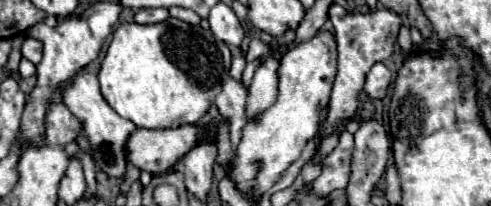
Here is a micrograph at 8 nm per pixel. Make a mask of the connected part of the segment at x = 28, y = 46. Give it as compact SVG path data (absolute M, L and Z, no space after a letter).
M26 38L20 52L22 52L22 58L30 60L32 64L38 64L40 58L42 58L42 46L40 46L40 42L34 40L34 38Z

